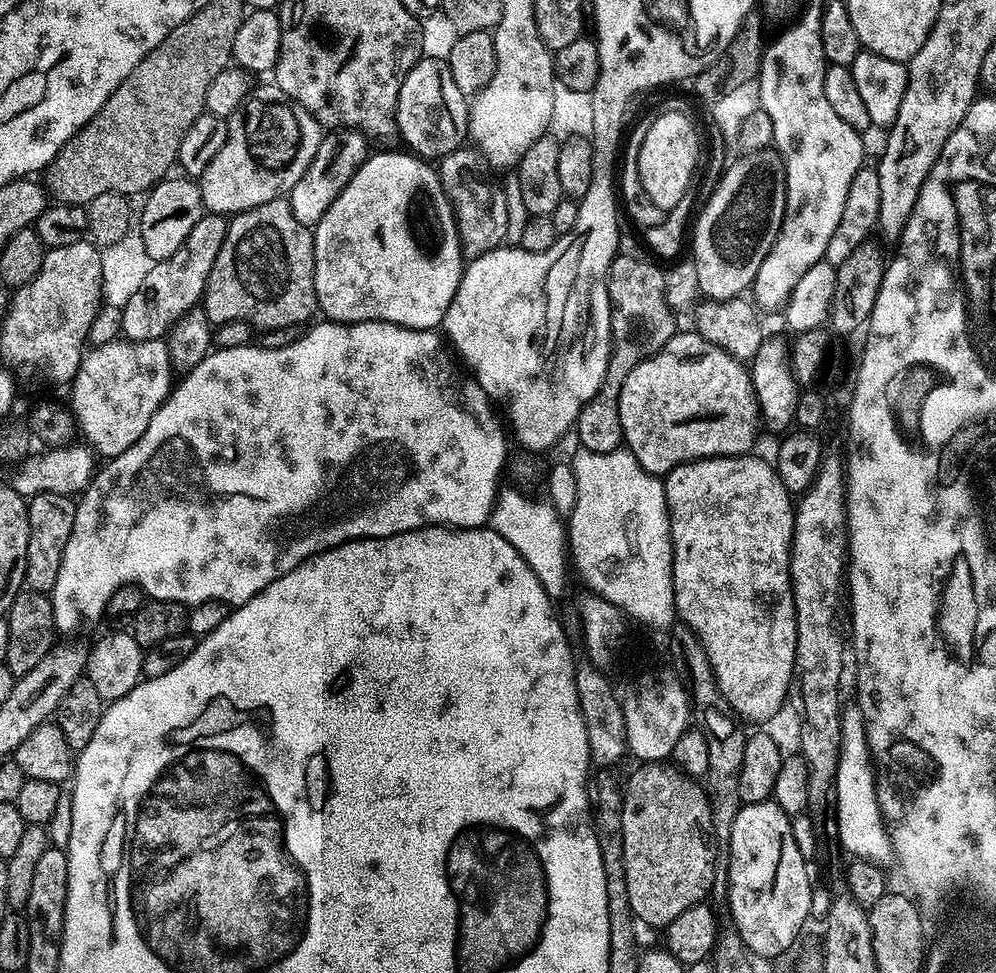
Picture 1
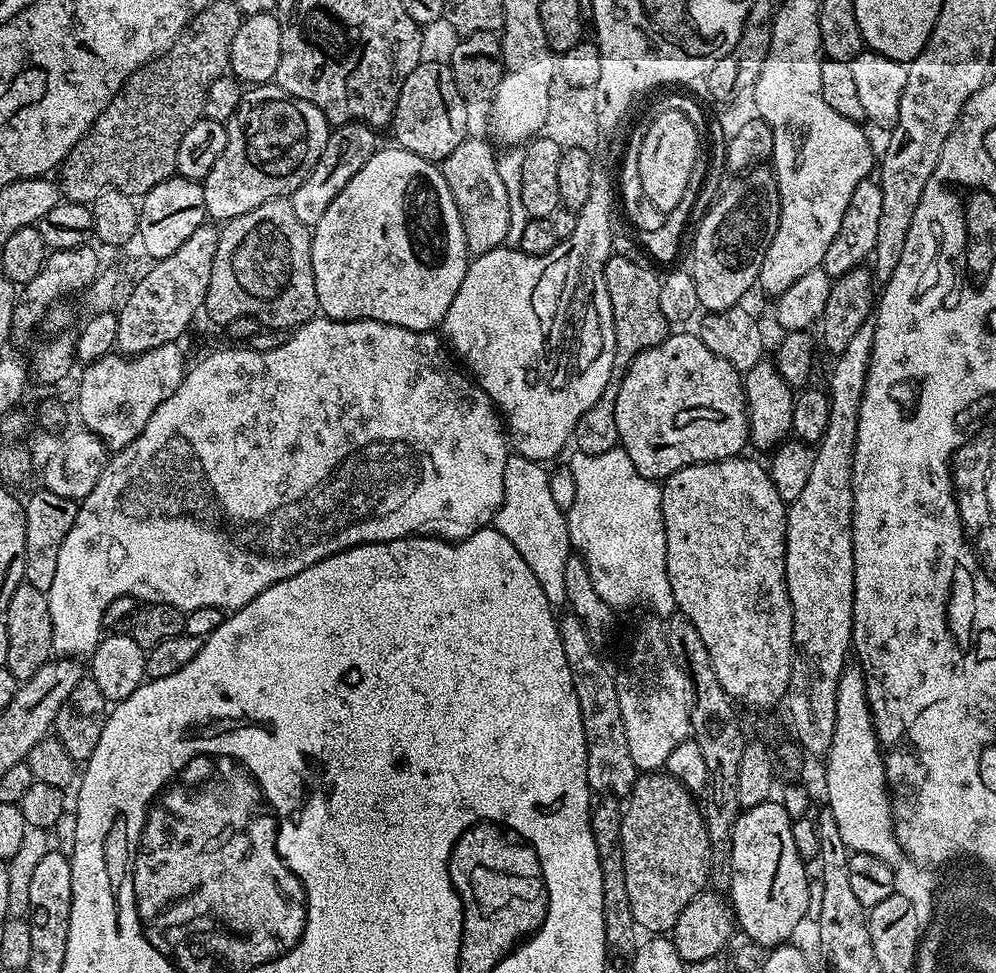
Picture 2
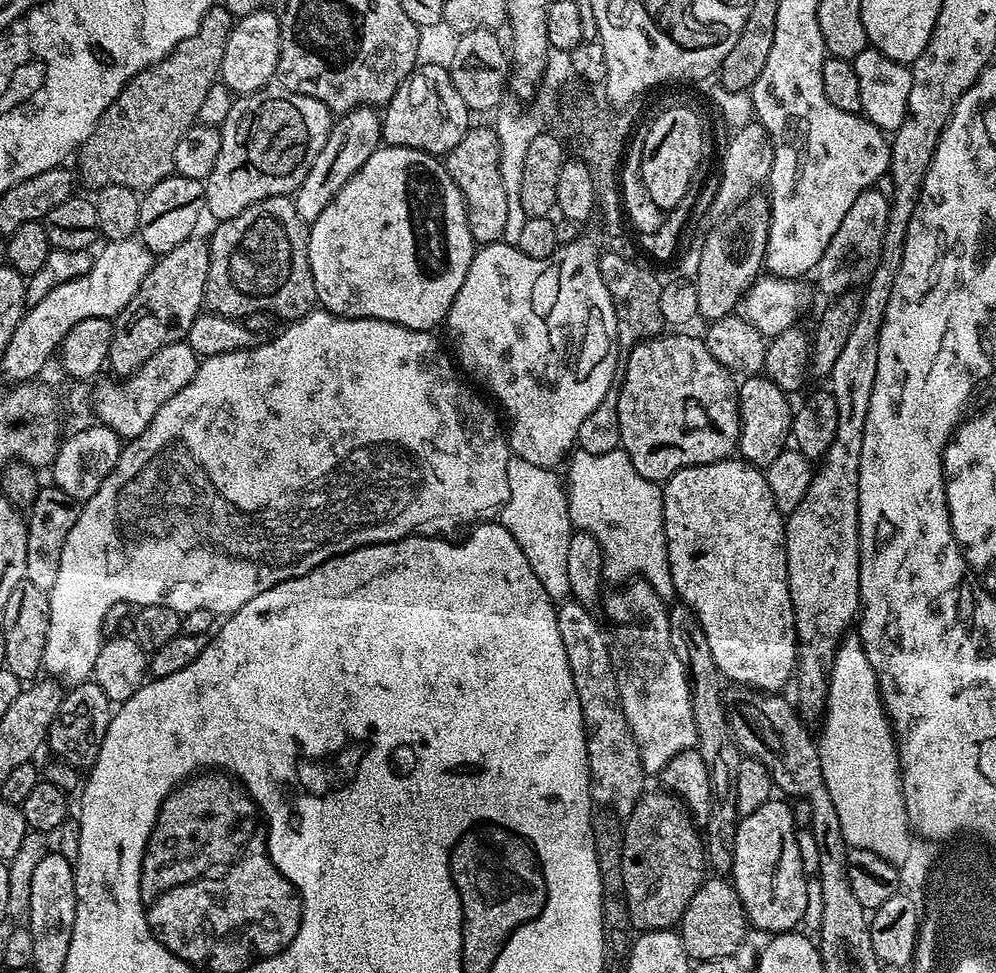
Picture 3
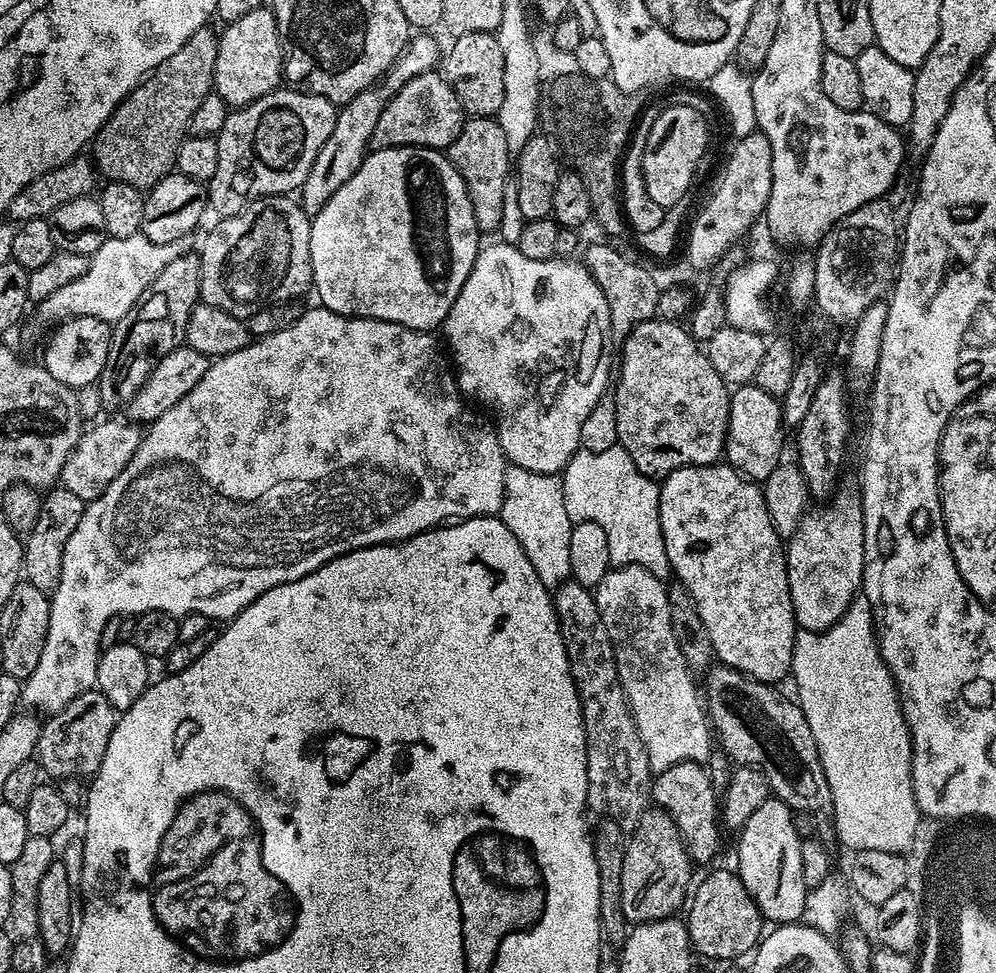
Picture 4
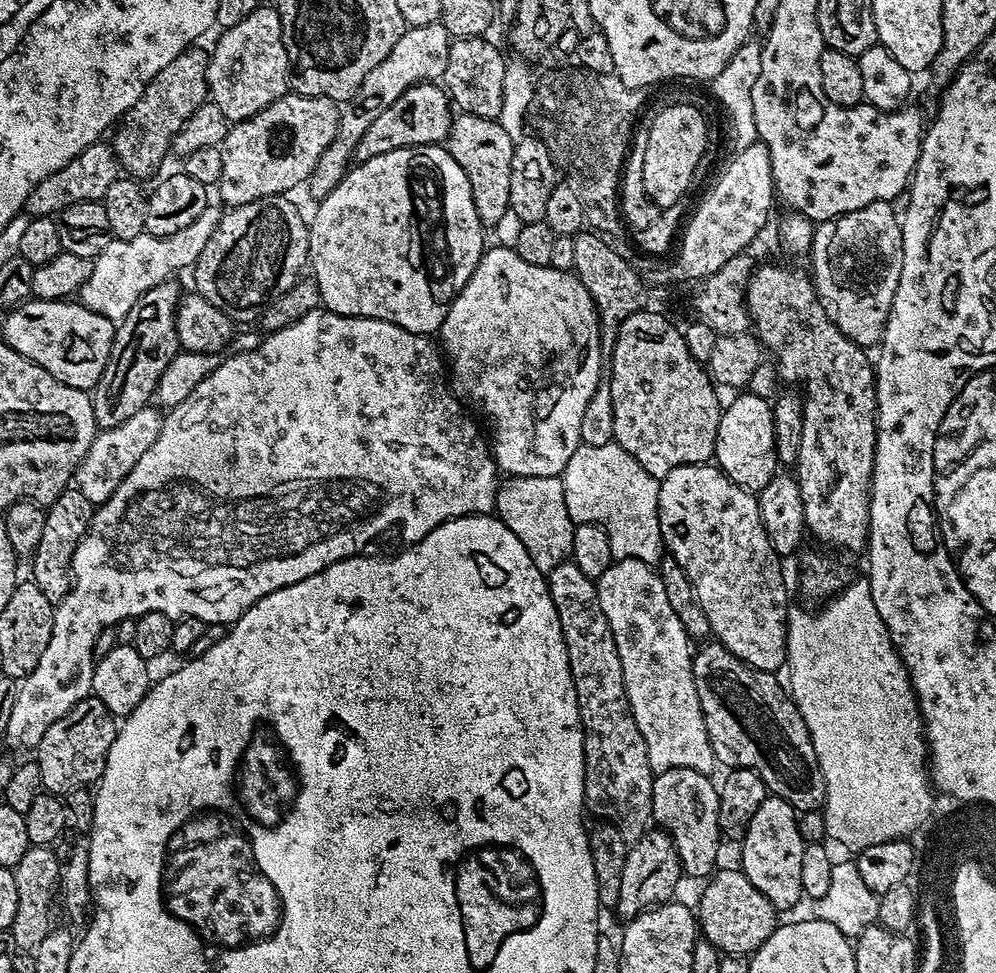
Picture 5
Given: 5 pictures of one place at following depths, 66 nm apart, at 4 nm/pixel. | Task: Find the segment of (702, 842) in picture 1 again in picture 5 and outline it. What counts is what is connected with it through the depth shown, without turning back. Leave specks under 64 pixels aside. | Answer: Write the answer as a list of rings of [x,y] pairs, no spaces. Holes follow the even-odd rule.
[[[649,830],[644,833],[643,838],[634,845],[631,845],[626,854],[626,866],[622,866],[622,891],[618,894],[618,902],[615,906],[615,913],[621,923],[628,923],[638,914],[648,911],[650,908],[657,908],[659,904],[667,904],[673,899],[676,887],[682,881],[682,869],[680,859],[676,853],[674,842],[663,830]]]

